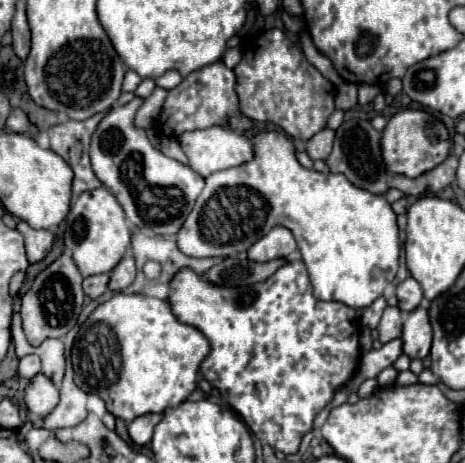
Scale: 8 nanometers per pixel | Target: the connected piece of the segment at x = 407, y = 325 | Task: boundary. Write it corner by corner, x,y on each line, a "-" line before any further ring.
419,305
407,315
403,323
403,353
413,359
425,359
431,349
431,325
427,315
427,305

